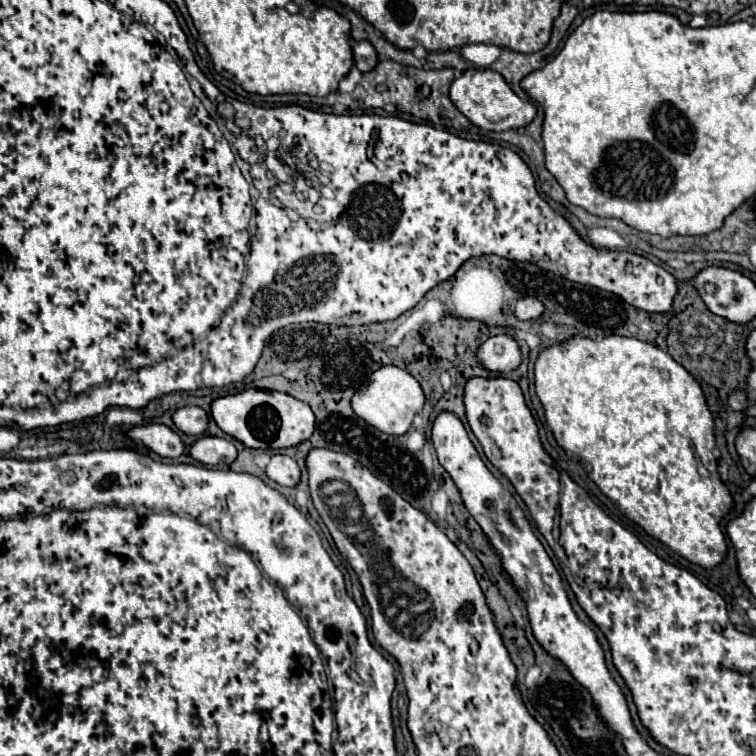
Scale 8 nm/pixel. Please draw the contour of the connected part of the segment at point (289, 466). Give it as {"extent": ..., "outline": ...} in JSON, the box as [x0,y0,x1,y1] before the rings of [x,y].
{"extent":[266,453,300,487],"outline":[[[274,453],[266,467],[266,475],[284,487],[294,487],[300,481],[300,469],[292,457]]]}

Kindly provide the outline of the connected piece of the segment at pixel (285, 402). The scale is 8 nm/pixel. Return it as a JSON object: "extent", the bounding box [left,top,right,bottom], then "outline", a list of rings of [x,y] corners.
{"extent":[210,389,314,449],"outline":[[[246,389],[236,395],[224,395],[212,401],[210,413],[216,425],[224,433],[238,439],[246,447],[254,447],[254,449],[292,447],[292,445],[298,445],[300,441],[306,441],[314,431],[312,409],[306,403],[298,401],[296,397],[288,393],[278,393],[278,391]]]}

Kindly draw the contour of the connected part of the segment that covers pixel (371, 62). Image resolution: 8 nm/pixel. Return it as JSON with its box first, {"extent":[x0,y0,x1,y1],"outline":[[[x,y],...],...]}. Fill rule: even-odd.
{"extent":[354,41,378,73],"outline":[[[358,41],[354,45],[354,63],[362,73],[368,73],[378,65],[378,53],[370,41]]]}

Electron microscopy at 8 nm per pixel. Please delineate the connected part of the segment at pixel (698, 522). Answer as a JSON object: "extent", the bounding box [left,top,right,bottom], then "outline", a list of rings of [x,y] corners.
{"extent":[534,335,734,569],"outline":[[[610,335],[610,337],[604,337],[604,339],[596,339],[596,341],[586,339],[586,337],[574,337],[570,341],[556,343],[556,345],[544,349],[538,355],[538,361],[536,361],[536,367],[534,367],[534,385],[536,385],[538,397],[540,397],[542,405],[544,405],[546,421],[548,421],[558,445],[588,471],[590,479],[600,487],[600,491],[606,497],[610,497],[628,519],[632,519],[650,537],[662,541],[674,553],[682,555],[690,563],[712,569],[712,567],[718,567],[724,561],[724,557],[728,553],[728,545],[726,545],[724,533],[720,529],[720,521],[722,521],[724,515],[728,515],[734,509],[734,499],[732,499],[730,491],[726,489],[726,485],[722,483],[720,473],[718,473],[718,461],[714,457],[714,447],[716,447],[714,419],[712,419],[712,413],[708,409],[706,397],[704,397],[702,387],[698,385],[698,381],[680,363],[676,363],[668,353],[664,353],[656,345],[644,343],[644,341],[636,339],[636,337]]]}

